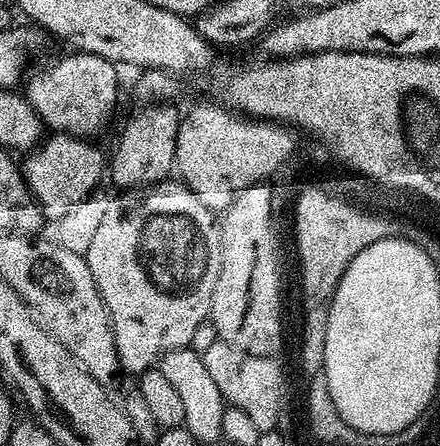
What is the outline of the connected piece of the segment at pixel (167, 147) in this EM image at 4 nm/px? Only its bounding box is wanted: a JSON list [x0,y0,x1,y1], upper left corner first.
[107,101,181,189]

